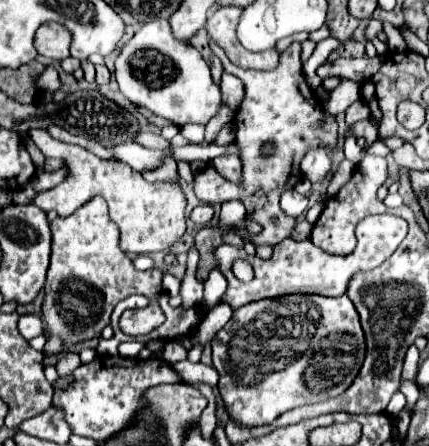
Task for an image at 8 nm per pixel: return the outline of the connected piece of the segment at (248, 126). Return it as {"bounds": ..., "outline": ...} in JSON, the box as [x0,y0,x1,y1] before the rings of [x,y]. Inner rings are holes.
{"bounds":[194,42,338,246],"outline":[[[210,42],[212,52],[222,60],[224,72],[238,76],[244,86],[246,86],[246,96],[244,102],[240,104],[236,116],[234,116],[234,126],[236,126],[236,144],[242,148],[240,160],[242,160],[242,186],[234,186],[220,178],[220,174],[212,168],[206,166],[194,180],[194,192],[196,196],[206,202],[206,204],[222,204],[224,200],[242,200],[246,204],[246,218],[256,220],[262,224],[262,232],[258,236],[250,236],[246,230],[246,224],[242,222],[238,228],[238,234],[244,240],[252,240],[256,246],[260,244],[278,244],[286,236],[290,236],[296,220],[286,216],[280,206],[280,192],[282,188],[290,188],[298,182],[300,178],[300,168],[298,162],[302,162],[304,154],[310,148],[316,148],[320,144],[324,146],[334,146],[336,136],[338,136],[338,126],[334,118],[326,118],[324,128],[316,128],[316,124],[324,118],[322,116],[322,106],[316,98],[316,94],[310,90],[310,86],[304,80],[302,74],[302,62],[300,62],[300,42],[294,42],[288,50],[280,54],[280,64],[274,70],[244,70],[228,60],[224,50]],[[266,146],[274,146],[274,154],[264,156],[262,150]]]}

